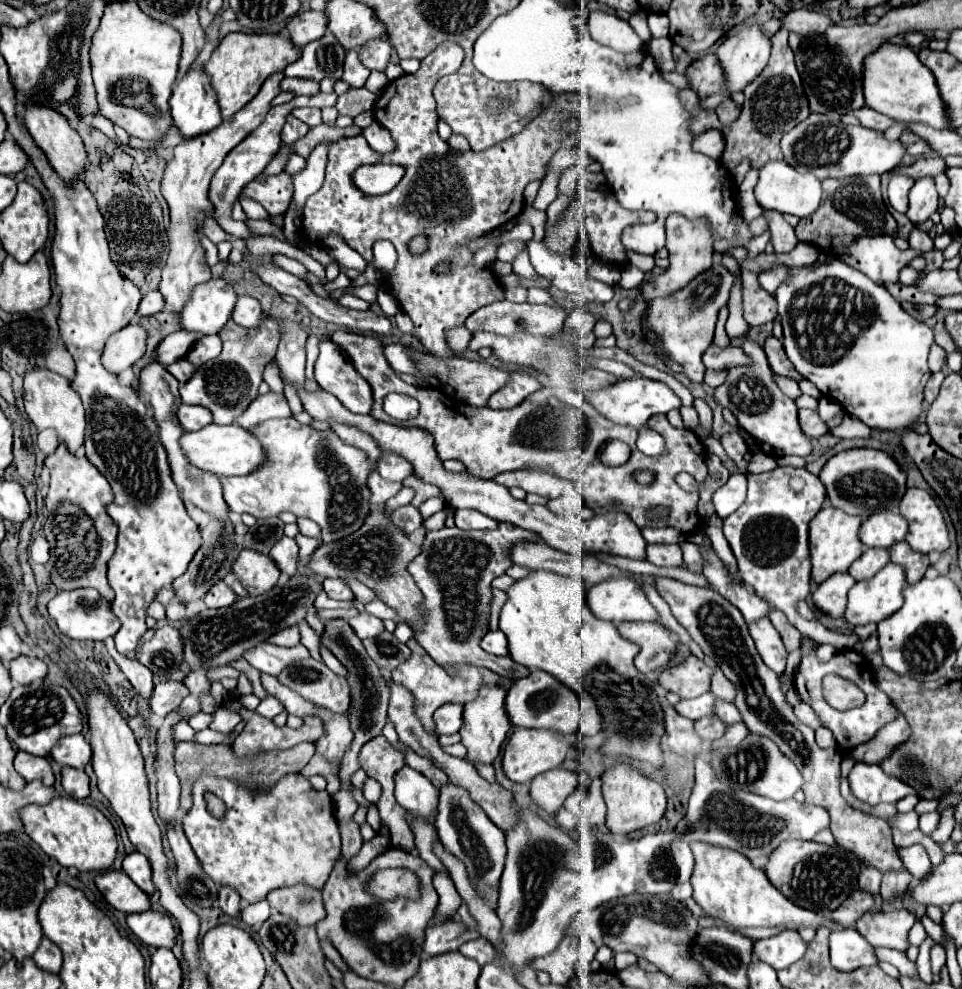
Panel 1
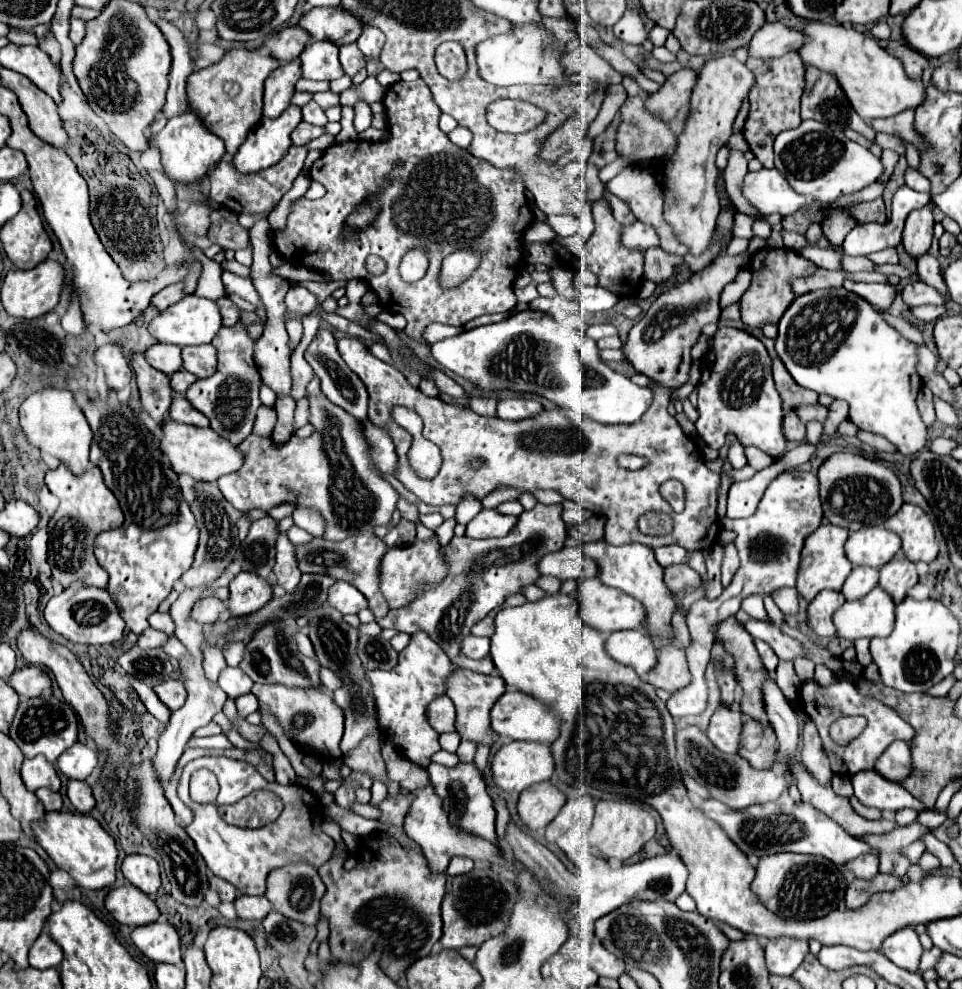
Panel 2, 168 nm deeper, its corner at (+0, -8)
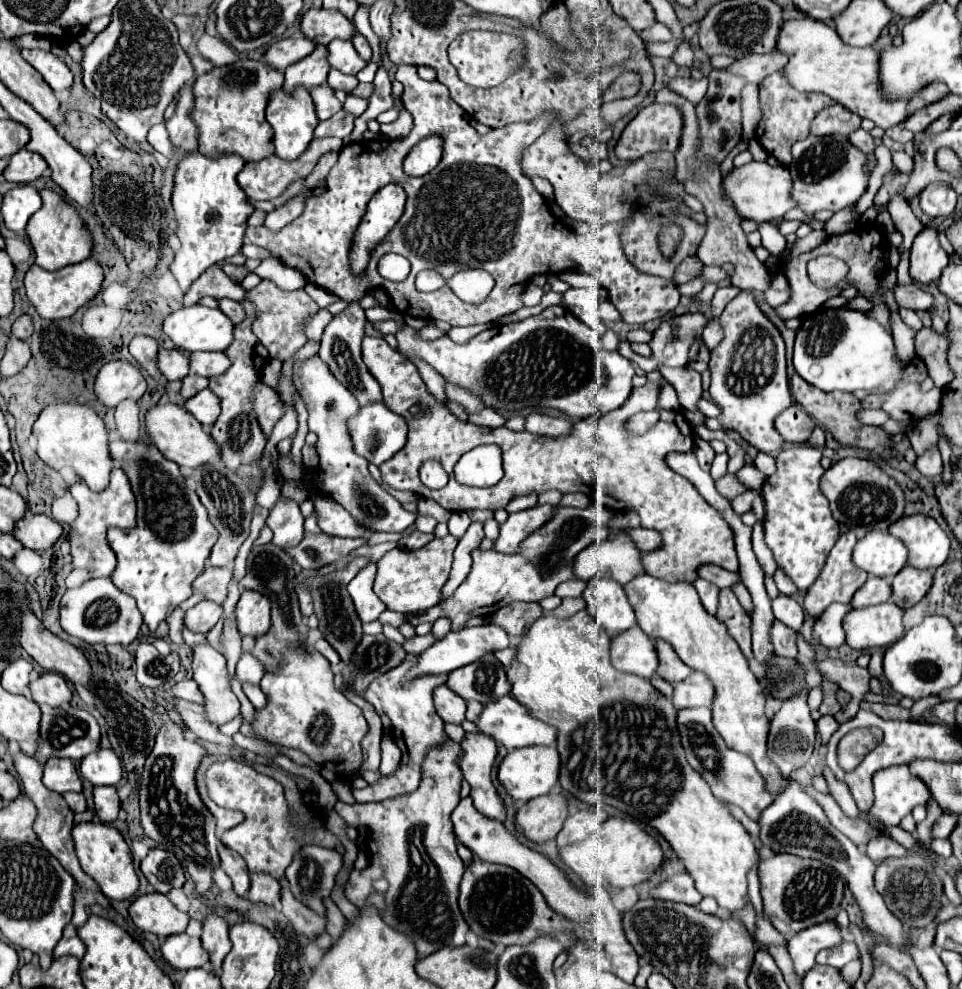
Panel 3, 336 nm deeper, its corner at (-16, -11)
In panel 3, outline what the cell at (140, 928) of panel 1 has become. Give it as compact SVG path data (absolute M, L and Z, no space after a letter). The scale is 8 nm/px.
M184 932L168 936L160 950L164 960L178 970L204 968L208 964L208 952L202 948L200 938L192 938Z

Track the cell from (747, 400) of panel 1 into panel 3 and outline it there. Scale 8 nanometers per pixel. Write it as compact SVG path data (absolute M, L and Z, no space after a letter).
M746 290L728 302L720 314L720 324L724 328L724 340L718 344L718 348L712 350L710 396L722 412L718 418L708 418L706 426L714 432L734 430L758 452L780 452L784 450L786 440L776 430L774 420L778 414L792 406L786 376L784 340L774 324L760 312L754 296Z

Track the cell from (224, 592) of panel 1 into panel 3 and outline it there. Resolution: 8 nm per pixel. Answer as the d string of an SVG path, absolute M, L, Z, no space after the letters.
M198 602L194 608L190 608L186 612L186 618L184 618L184 624L192 630L192 632L202 632L202 634L208 634L214 624L222 618L222 606L216 604L216 602Z

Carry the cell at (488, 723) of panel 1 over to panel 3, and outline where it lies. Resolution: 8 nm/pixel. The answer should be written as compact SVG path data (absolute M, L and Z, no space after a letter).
M486 654L478 662L452 670L448 674L448 688L462 696L464 700L476 700L480 704L488 704L510 694L512 686L506 678L504 666L494 658L494 654Z

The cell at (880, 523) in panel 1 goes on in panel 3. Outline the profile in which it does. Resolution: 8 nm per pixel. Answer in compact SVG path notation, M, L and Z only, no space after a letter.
M866 532L854 548L854 564L868 574L896 576L908 562L908 548L890 532Z

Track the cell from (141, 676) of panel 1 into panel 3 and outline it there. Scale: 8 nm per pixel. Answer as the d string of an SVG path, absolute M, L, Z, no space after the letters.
M174 698L174 710L180 716L182 726L194 734L196 738L208 740L208 742L216 742L216 744L226 744L226 746L234 746L232 738L220 734L220 730L216 726L212 726L210 722L206 722L204 718L204 708L200 704L192 704L192 702L184 702Z

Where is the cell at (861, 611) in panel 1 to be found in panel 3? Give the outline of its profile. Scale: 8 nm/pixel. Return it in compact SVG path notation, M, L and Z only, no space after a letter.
M892 600L860 610L850 610L844 616L846 644L854 650L890 646L900 636L904 636L902 616L904 610Z

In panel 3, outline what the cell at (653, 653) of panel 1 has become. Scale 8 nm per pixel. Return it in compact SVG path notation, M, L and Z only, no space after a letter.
M638 626L618 634L612 640L612 664L620 672L630 672L642 678L652 678L658 668L656 642Z

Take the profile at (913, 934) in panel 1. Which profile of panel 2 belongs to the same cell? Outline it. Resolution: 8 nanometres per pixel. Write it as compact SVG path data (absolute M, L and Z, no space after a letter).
M935 946L932 949L925 951L922 954L922 957L920 960L920 965L919 965L920 970L933 969L940 957L941 953L942 953L942 951Z

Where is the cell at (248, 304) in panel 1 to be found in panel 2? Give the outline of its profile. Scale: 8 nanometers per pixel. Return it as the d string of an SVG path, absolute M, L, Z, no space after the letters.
M220 297L220 299L216 299L216 305L220 307L220 315L222 315L222 319L224 319L222 325L232 327L232 325L238 321L238 317L240 317L240 309L238 309L228 297Z

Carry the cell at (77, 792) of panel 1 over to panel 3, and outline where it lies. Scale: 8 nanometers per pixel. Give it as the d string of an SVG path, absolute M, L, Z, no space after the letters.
M96 786L94 788L94 808L102 822L114 822L120 810L120 798L114 786Z

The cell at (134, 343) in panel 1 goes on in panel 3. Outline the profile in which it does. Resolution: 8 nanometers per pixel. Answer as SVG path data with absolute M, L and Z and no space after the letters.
M114 360L102 366L94 392L104 406L118 406L126 398L138 400L146 392L146 380L142 372L124 360Z

